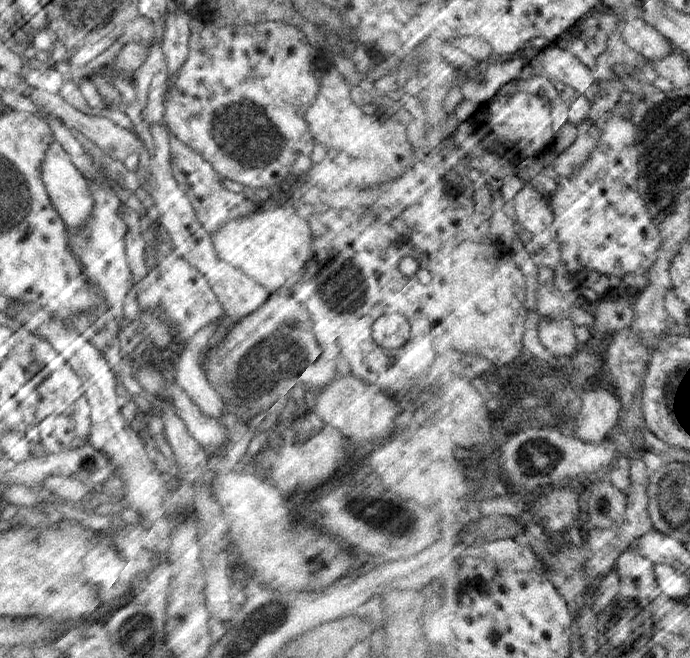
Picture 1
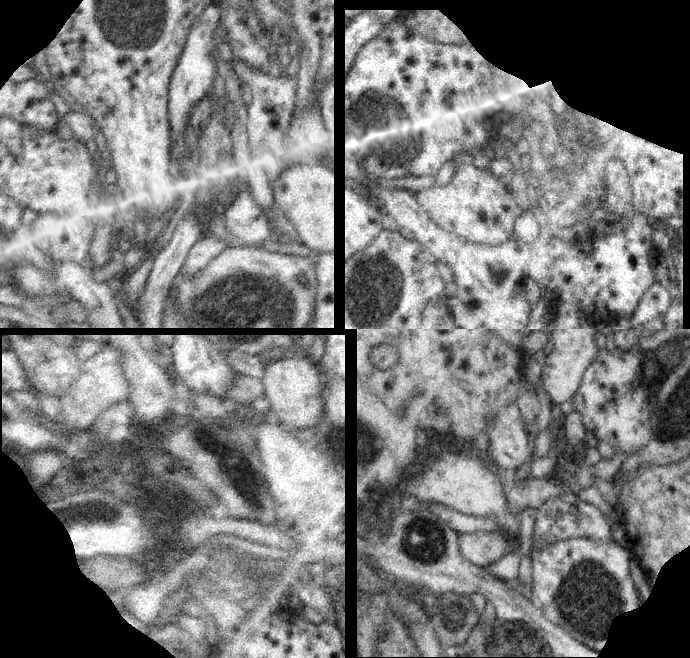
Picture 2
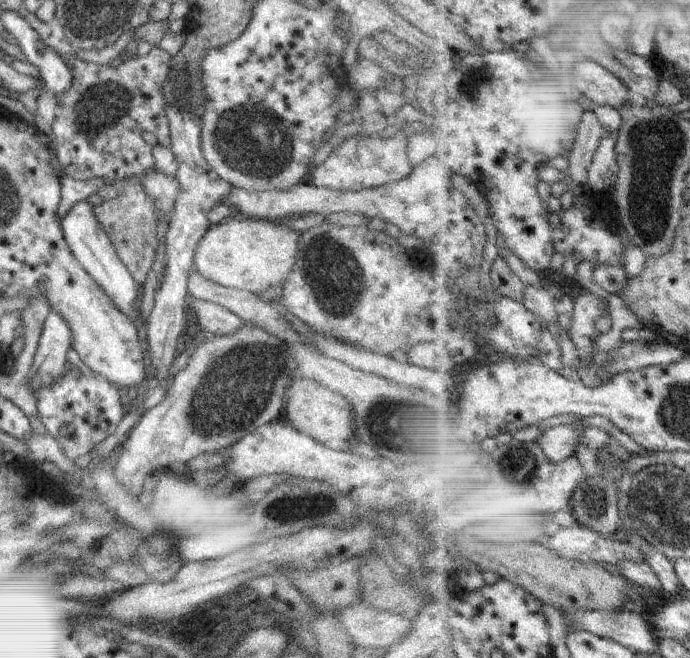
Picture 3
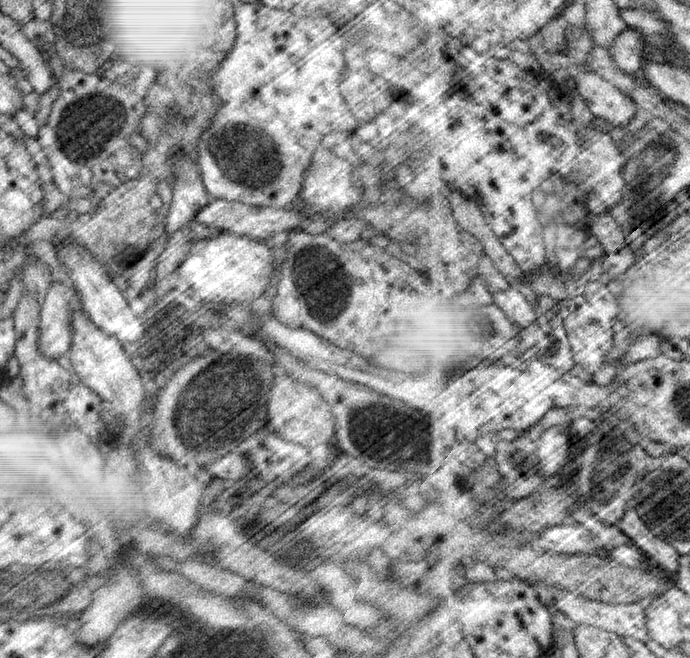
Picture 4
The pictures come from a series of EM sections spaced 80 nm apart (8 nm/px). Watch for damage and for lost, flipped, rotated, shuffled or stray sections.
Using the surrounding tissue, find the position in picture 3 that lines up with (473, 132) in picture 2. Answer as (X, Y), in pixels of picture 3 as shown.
(323, 90)

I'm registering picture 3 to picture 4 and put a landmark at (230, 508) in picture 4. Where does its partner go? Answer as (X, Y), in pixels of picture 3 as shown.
(236, 501)

